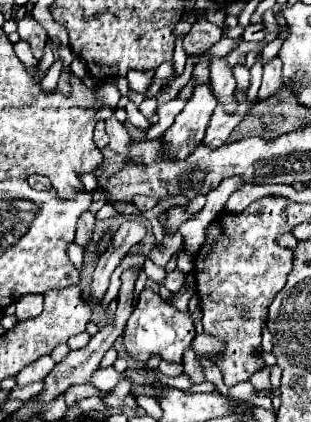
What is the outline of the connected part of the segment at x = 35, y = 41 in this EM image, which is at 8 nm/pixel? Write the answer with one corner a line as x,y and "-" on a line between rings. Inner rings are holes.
25,17
19,21
19,29
17,29
19,37
23,41
27,41
31,45
31,51
37,59
43,57
43,49
45,49
45,43
47,43
47,31
41,27
39,21
35,21
33,17

